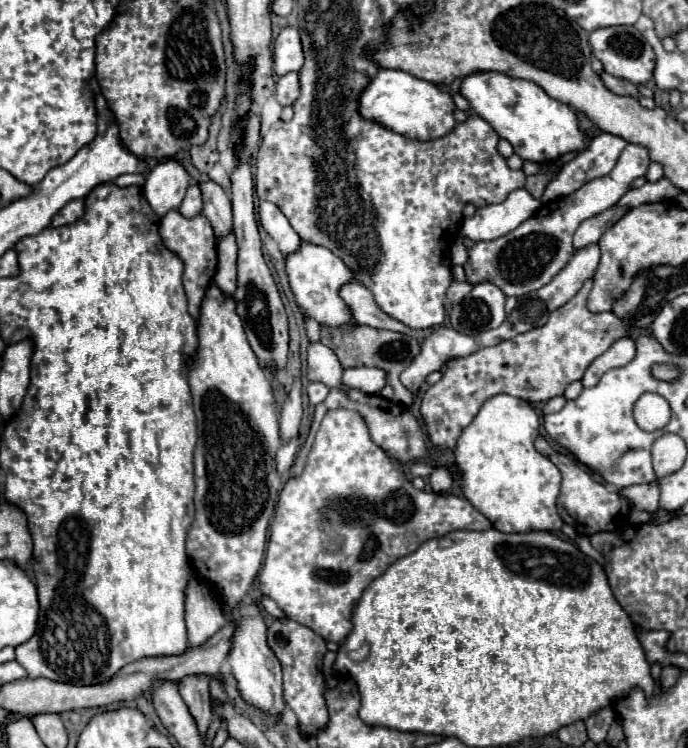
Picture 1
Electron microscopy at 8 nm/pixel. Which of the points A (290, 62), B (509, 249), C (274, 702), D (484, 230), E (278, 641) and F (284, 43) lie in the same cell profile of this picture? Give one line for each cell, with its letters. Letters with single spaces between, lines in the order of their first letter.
A F
B
C
D
E

